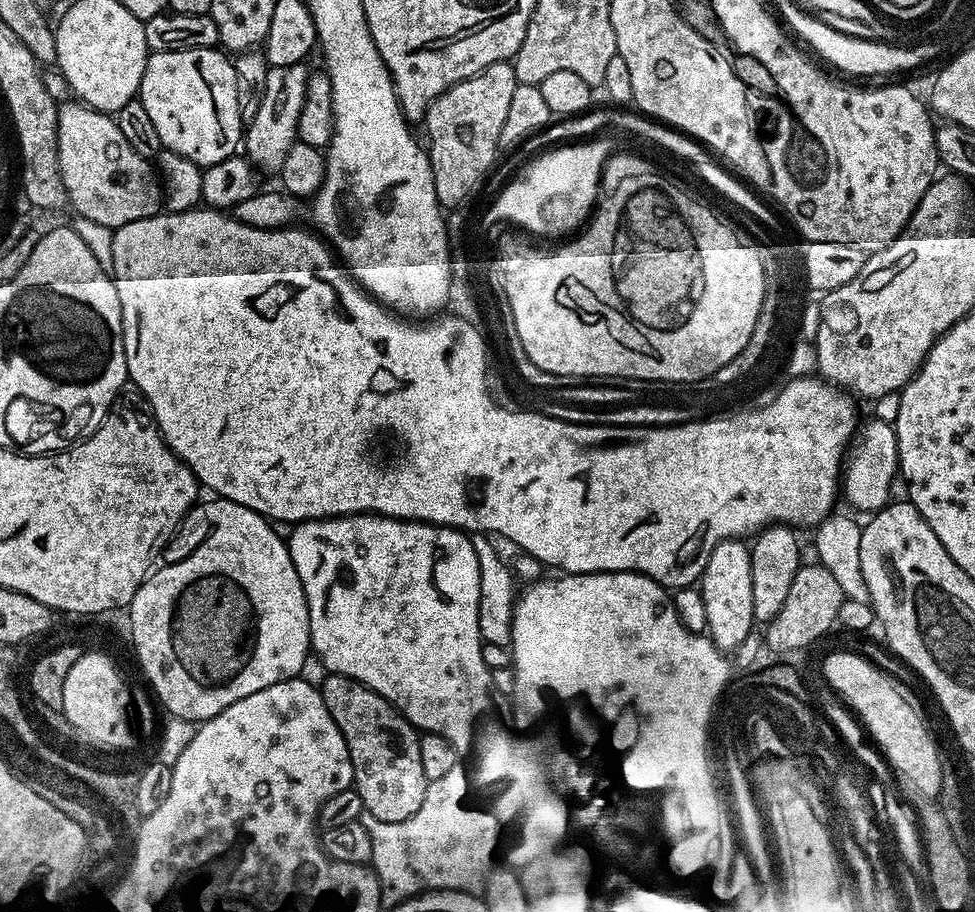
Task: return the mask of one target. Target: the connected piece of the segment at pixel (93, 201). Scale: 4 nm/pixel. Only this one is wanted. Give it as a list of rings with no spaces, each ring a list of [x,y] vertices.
[[[83,102],[61,103],[56,113],[58,166],[64,188],[68,191],[68,204],[75,209],[76,216],[85,216],[90,222],[98,222],[98,226],[115,230],[160,213],[161,177],[154,174],[149,157],[138,154],[138,150],[126,142],[122,130],[118,130],[109,113],[89,108]]]

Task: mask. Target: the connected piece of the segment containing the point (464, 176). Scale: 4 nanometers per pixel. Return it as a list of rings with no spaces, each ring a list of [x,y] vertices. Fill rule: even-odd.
[[[511,63],[486,66],[478,74],[458,82],[428,107],[426,151],[432,161],[434,190],[445,209],[463,205],[463,200],[479,186],[500,152],[498,134],[506,122],[506,113],[516,89]]]

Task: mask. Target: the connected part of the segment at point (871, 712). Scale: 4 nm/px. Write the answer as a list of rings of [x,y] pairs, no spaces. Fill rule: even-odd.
[[[832,652],[824,660],[824,676],[828,684],[833,688],[835,695],[844,702],[858,717],[863,731],[870,737],[871,743],[878,749],[880,755],[888,761],[889,767],[899,779],[913,784],[920,791],[919,795],[924,798],[939,797],[942,786],[943,766],[942,756],[928,733],[922,717],[916,713],[916,708],[904,697],[904,692],[883,672],[875,668],[864,656],[856,652]]]

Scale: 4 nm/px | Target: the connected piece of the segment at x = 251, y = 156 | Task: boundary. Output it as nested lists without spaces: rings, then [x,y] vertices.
[[[303,62],[289,67],[269,67],[266,74],[266,94],[262,94],[262,106],[258,106],[258,114],[247,123],[242,136],[242,148],[247,159],[251,160],[261,173],[279,173],[290,146],[296,144],[298,122],[308,93],[310,68],[307,66],[308,64]]]

